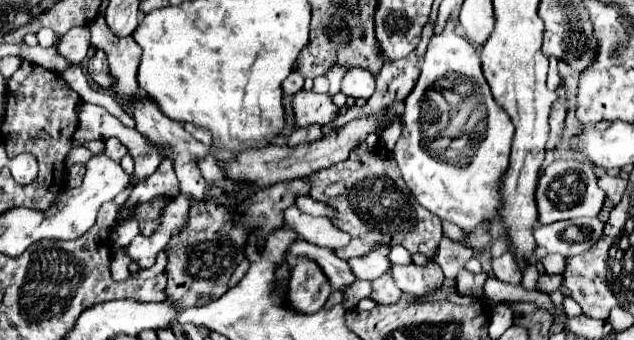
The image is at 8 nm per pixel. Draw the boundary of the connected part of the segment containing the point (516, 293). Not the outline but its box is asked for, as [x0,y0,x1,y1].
[485,278,557,322]

